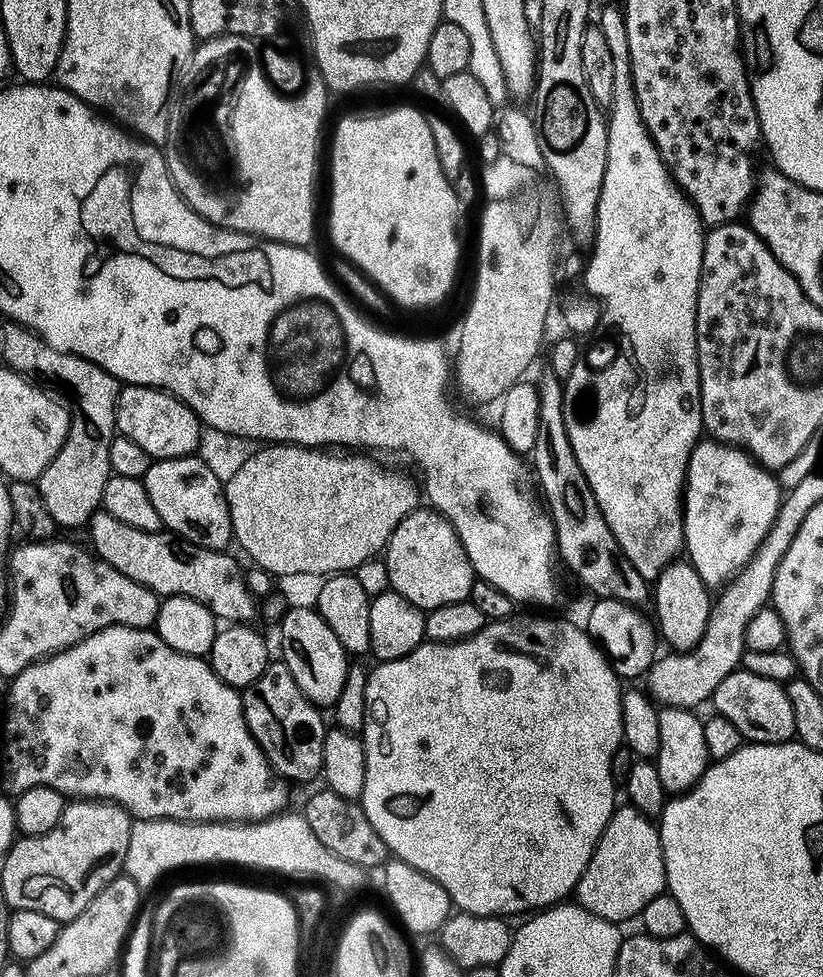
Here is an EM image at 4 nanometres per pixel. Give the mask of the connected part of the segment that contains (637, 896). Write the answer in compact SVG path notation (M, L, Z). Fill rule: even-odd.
M631 806L617 807L612 813L612 819L604 827L604 833L596 843L594 854L590 858L588 868L582 874L582 878L576 883L574 893L575 903L587 912L594 913L598 918L621 922L639 917L640 912L656 896L665 891L664 883L664 851L660 845L659 827L649 817L643 816L638 809Z

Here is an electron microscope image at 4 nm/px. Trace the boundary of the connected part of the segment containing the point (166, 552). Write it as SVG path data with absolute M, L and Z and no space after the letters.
M103 510L94 513L88 521L87 532L92 539L91 551L103 563L118 570L118 574L126 574L126 578L146 586L161 598L194 598L205 604L220 622L248 622L252 615L257 615L258 604L247 588L245 573L236 565L234 557L227 556L227 551L203 548L167 530L137 530L134 526L126 526L126 522L118 522L114 514Z

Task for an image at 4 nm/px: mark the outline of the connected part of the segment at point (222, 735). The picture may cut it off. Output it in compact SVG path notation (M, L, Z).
M115 624L109 628L98 630L94 634L87 636L82 642L78 642L74 646L64 648L54 656L47 657L36 661L26 670L11 677L8 688L8 709L4 712L4 788L3 791L8 794L19 794L30 790L34 786L50 786L54 790L58 790L66 798L83 798L86 800L111 800L113 804L122 806L128 811L129 816L136 820L186 820L189 822L199 822L201 824L243 824L245 822L255 822L257 820L268 820L271 816L279 816L289 807L288 804L288 788L289 781L282 776L277 776L272 768L268 765L267 758L264 757L264 751L258 746L258 742L250 734L250 730L246 726L246 718L244 717L244 702L241 693L230 687L226 682L222 682L222 678L218 678L218 674L214 674L211 663L202 656L187 656L178 650L174 650L170 646L166 646L166 642L162 642L162 638L154 630L146 628L131 628L130 626L122 626Z

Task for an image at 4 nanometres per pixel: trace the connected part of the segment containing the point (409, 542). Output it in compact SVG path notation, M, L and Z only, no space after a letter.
M417 506L398 522L382 559L390 570L391 591L402 594L421 610L462 602L472 595L474 573L470 558L452 523L431 506Z

